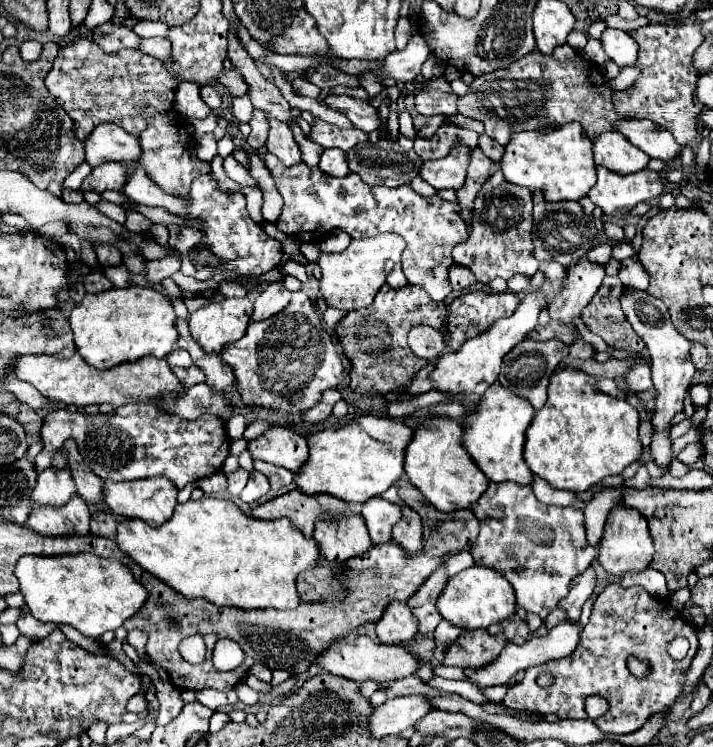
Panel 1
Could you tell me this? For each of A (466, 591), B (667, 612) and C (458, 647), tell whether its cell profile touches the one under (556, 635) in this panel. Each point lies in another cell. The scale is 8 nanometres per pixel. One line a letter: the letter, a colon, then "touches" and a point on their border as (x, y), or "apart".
A: apart
B: touches (557, 658)
C: touches (485, 663)

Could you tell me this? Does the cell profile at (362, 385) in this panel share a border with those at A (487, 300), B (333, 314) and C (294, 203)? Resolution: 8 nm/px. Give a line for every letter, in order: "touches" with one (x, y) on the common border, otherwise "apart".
A: touches (446, 316)
B: touches (339, 322)
C: touches (427, 292)

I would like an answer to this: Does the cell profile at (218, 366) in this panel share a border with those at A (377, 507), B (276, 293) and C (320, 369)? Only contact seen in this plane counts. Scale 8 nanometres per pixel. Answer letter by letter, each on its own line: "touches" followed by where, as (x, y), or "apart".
A: apart
B: apart
C: touches (229, 366)

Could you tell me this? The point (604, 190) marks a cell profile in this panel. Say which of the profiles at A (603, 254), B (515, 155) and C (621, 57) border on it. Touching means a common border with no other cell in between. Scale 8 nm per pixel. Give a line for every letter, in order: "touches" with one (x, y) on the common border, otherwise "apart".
A: apart
B: touches (595, 181)
C: apart

